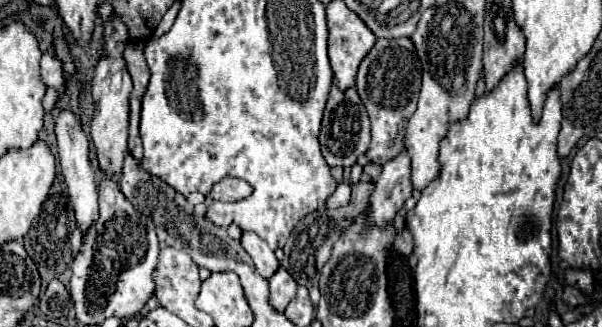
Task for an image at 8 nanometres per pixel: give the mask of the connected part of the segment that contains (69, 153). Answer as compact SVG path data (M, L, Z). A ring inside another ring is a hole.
M61 109L55 119L55 133L57 133L57 147L59 147L59 163L63 169L63 177L69 187L69 199L75 209L77 225L85 233L87 227L97 219L97 189L95 189L95 175L89 163L89 141L87 135L77 121L75 113L71 109Z

